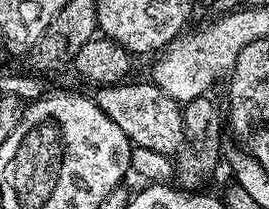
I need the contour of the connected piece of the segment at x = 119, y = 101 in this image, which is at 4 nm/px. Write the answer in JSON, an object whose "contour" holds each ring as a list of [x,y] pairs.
{"contour":[[[126,80],[120,85],[103,85],[92,90],[93,102],[127,135],[130,145],[147,147],[147,151],[155,151],[166,155],[176,154],[185,142],[185,128],[183,127],[182,106],[171,95],[163,95],[159,87],[152,80]]]}

